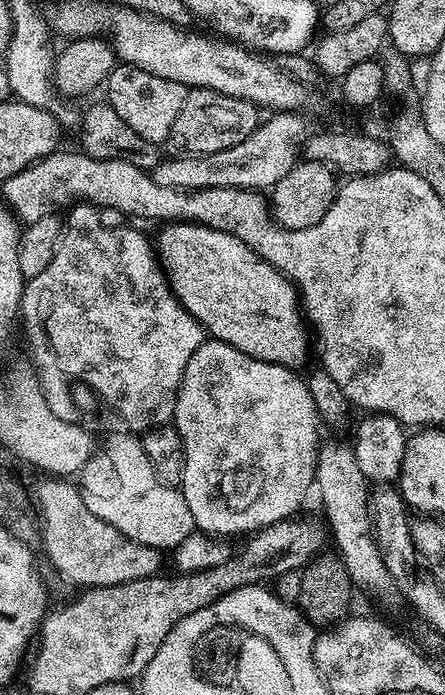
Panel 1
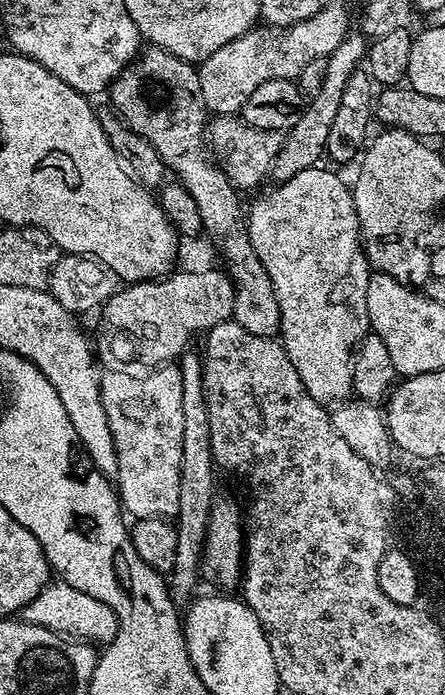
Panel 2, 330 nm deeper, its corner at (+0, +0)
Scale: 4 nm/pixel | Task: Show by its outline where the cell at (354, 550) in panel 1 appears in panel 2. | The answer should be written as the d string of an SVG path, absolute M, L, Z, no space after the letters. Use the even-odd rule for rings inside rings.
M313 166L302 170L289 181L282 181L272 186L265 196L260 196L252 204L252 209L246 212L246 231L250 238L250 246L254 246L254 254L258 254L258 262L266 266L266 274L270 274L270 282L274 286L274 298L278 298L278 310L280 311L280 331L278 339L283 344L290 362L294 362L294 370L298 370L298 378L306 386L310 398L314 398L319 404L325 406L335 405L337 402L343 402L353 395L352 391L352 357L354 349L360 343L360 337L369 331L368 323L368 303L366 294L368 293L368 278L370 275L370 265L368 257L364 254L364 246L360 234L360 223L358 214L354 206L351 187L340 176L335 176L331 172L331 167Z

